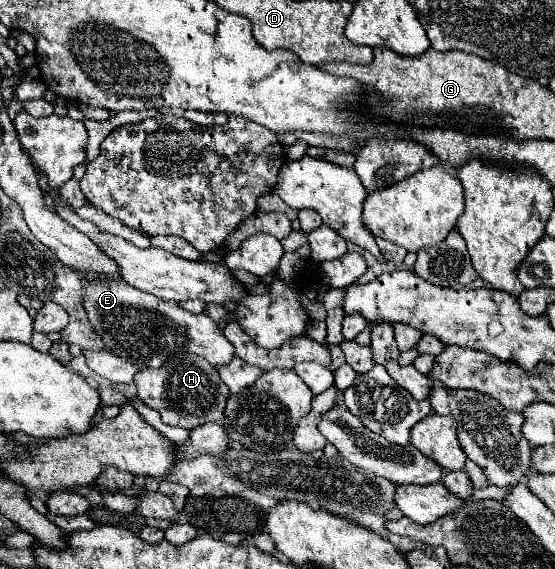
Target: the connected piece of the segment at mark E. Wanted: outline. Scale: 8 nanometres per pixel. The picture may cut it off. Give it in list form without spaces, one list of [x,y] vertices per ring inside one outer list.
[[[114,277],[94,281],[82,279],[82,283],[82,305],[86,305],[86,315],[94,329],[98,329],[106,349],[120,359],[134,363],[138,369],[160,367],[166,357],[178,351],[200,355],[212,365],[226,365],[234,357],[234,347],[226,341],[218,323],[214,323],[206,313],[188,313],[174,301],[134,289],[126,281]]]

